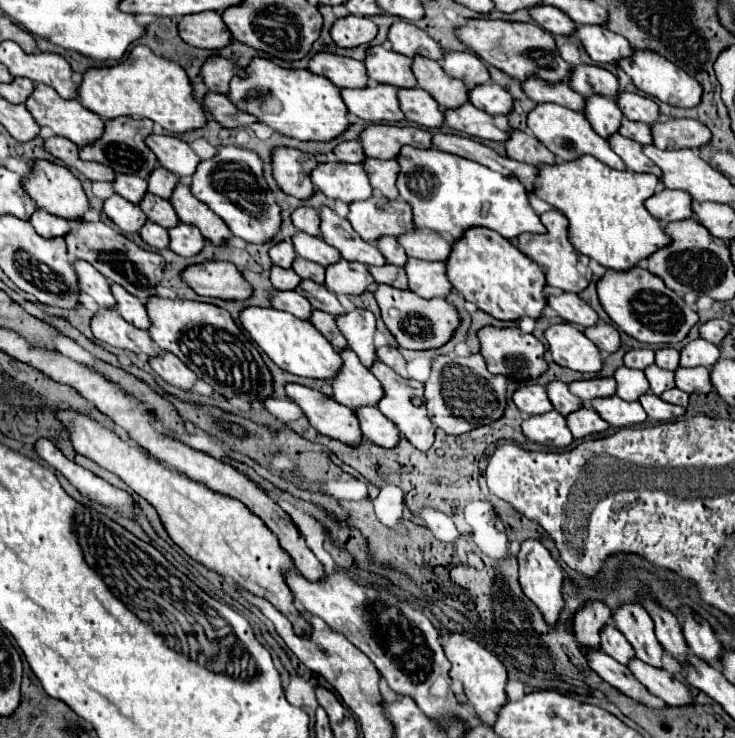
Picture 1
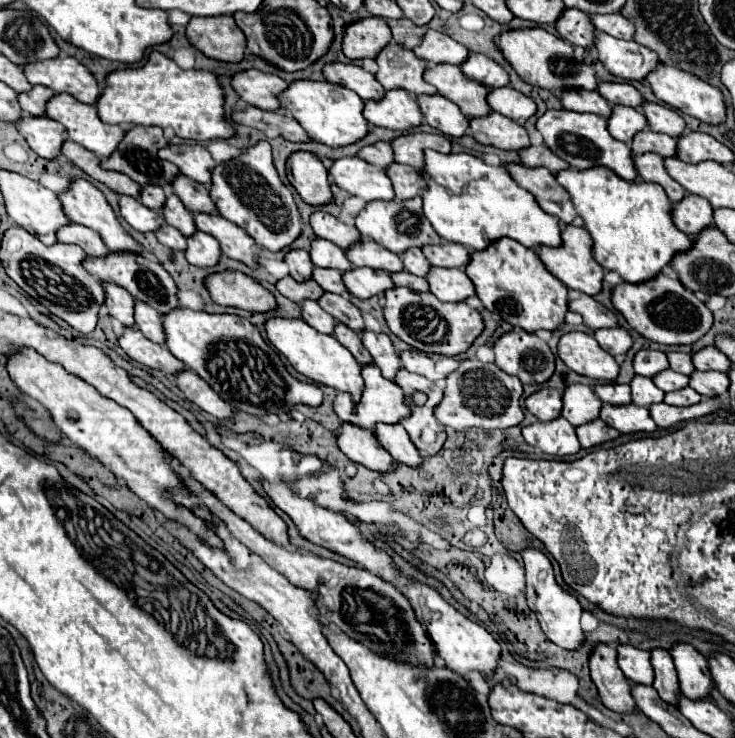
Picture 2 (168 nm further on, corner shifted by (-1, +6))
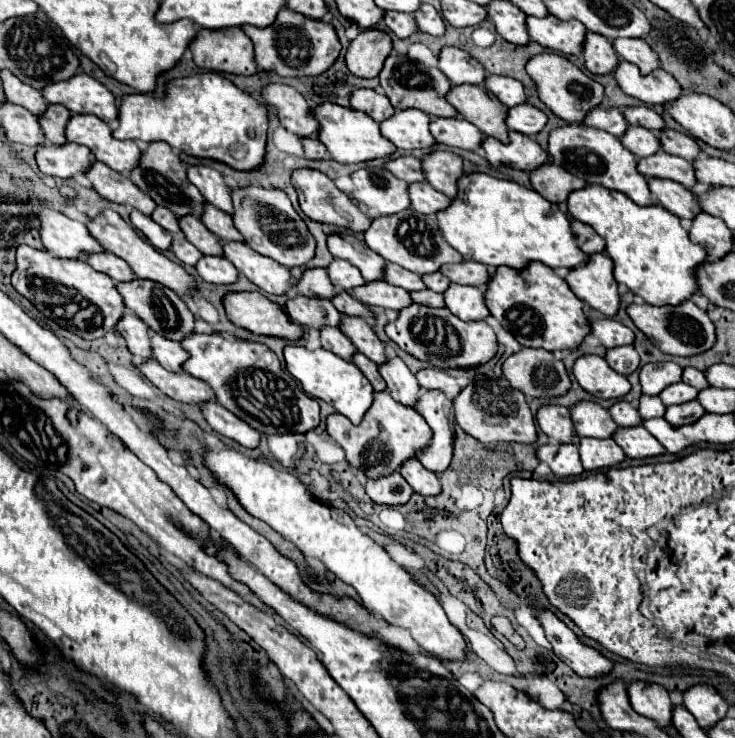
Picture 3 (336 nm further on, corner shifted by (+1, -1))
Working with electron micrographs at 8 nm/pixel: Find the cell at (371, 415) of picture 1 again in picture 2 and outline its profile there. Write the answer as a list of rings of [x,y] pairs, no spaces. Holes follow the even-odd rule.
[[[378,423],[376,437],[380,445],[394,457],[396,463],[408,465],[408,467],[420,467],[422,465],[422,455],[410,441],[406,429],[402,425],[384,425]]]

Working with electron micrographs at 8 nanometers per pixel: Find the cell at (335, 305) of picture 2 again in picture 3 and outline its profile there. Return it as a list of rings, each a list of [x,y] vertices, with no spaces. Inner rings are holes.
[[[342,314],[340,330],[352,340],[352,344],[358,348],[358,352],[366,354],[372,362],[382,364],[386,360],[382,342],[378,340],[374,330],[360,316],[346,316],[346,314]]]

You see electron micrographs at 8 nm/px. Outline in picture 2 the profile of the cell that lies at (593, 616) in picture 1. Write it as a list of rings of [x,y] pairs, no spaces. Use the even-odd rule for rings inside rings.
[[[598,645],[590,657],[590,677],[604,707],[616,713],[636,713],[638,707],[630,693],[630,681],[618,667],[616,655],[614,645]]]

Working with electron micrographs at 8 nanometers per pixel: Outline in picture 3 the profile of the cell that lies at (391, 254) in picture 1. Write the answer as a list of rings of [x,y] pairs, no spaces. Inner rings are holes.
[[[432,272],[432,274],[422,274],[422,282],[426,284],[426,288],[434,290],[434,292],[444,292],[444,288],[448,288],[450,280],[440,274],[440,272]]]

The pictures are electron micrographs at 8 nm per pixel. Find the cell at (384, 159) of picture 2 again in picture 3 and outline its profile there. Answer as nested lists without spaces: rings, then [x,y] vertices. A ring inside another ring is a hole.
[[[400,156],[396,160],[388,160],[384,164],[386,170],[390,170],[396,178],[400,180],[406,180],[408,184],[410,182],[422,182],[424,176],[420,172],[420,160],[414,158],[414,156]]]

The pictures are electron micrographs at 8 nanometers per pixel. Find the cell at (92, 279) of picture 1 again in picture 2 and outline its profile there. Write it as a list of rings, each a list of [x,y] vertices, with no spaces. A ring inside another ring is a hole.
[[[104,283],[104,289],[106,289],[108,313],[114,319],[118,319],[120,323],[124,323],[126,327],[136,327],[134,325],[134,297],[130,293],[126,293],[126,289],[122,289],[118,285]]]

